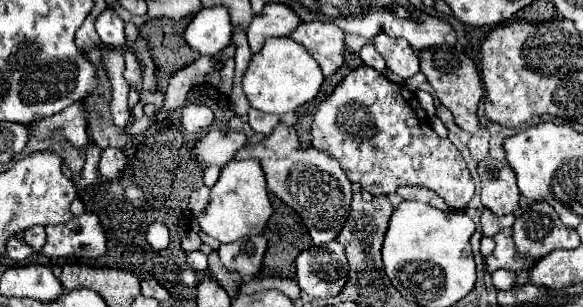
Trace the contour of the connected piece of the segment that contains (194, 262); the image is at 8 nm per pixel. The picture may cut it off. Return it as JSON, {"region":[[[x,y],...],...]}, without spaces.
{"region":[[[200,250],[186,253],[186,262],[190,268],[197,272],[207,270],[207,256]]]}

